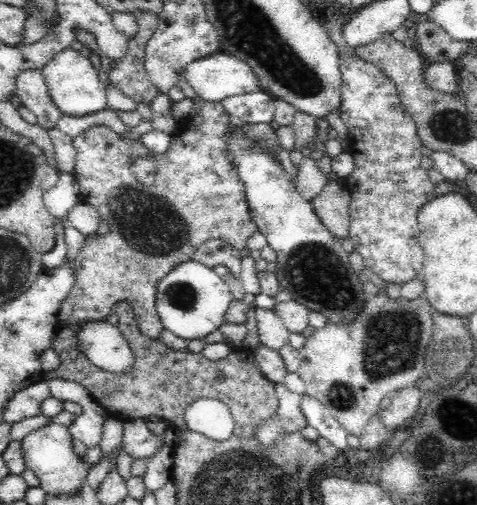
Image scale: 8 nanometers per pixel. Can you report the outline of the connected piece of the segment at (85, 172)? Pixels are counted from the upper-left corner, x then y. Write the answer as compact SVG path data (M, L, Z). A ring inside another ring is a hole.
M205 101L203 105L199 107L199 113L189 115L188 117L183 118L182 121L183 124L180 128L171 134L171 143L169 143L167 151L165 151L165 153L159 153L159 155L156 153L152 154L140 142L140 140L123 140L119 138L120 134L111 131L109 128L105 128L103 125L94 125L91 129L88 129L86 132L80 133L77 137L74 137L76 153L72 174L77 180L77 184L80 188L81 196L79 199L82 202L90 204L99 213L100 219L107 221L109 232L103 236L91 234L84 240L84 247L82 248L81 253L79 253L79 257L77 257L77 264L73 267L73 285L71 285L69 293L65 295L57 313L57 331L85 322L93 322L95 320L105 321L118 301L128 301L132 305L137 331L139 331L144 337L153 341L160 340L160 334L164 331L164 328L156 310L156 291L158 283L162 281L163 277L185 261L190 261L193 253L195 253L195 251L197 251L200 245L203 245L205 241L217 239L218 241L223 241L225 244L229 244L231 249L240 251L246 246L247 239L258 230L258 228L253 224L251 215L249 214L243 182L239 180L239 174L235 172L233 164L227 160L227 152L225 152L225 143L227 143L227 139L229 139L231 123L237 122L237 118L228 114L220 101ZM141 157L151 158L157 166L158 172L156 173L155 183L153 183L151 187L146 187L137 182L137 179L135 179L135 176L133 176L131 170L129 170L129 165L131 165L135 159Z

